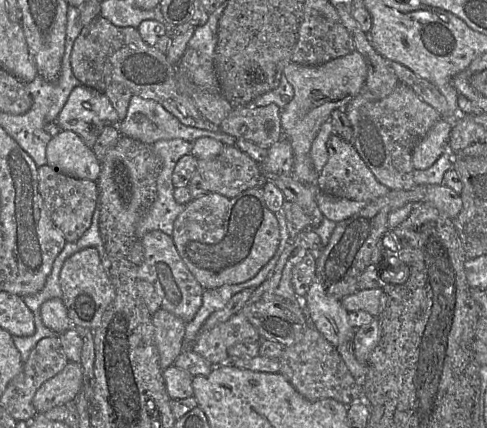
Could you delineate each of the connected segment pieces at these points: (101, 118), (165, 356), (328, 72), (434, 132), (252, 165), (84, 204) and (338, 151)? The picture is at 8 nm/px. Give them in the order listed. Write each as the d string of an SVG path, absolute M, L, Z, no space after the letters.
M83 85L72 90L56 119L60 130L74 132L90 148L101 136L104 126L119 121L117 111L105 94Z
M162 307L151 315L151 319L155 329L159 364L163 371L172 366L185 349L186 323Z
M354 51L345 56L316 66L288 64L283 70L283 77L294 89L292 100L281 109L281 127L283 137L293 149L294 157L306 157L311 143L320 127L329 122L335 109L344 109L363 89L368 74L364 57Z
M441 119L431 127L413 149L411 163L415 170L430 168L444 152L448 151L451 129L450 119Z
M225 145L216 157L197 160L197 164L207 191L229 198L267 181L260 164L234 145Z
M50 165L38 167L39 191L48 215L67 242L79 240L91 227L98 210L99 191L96 181L66 175Z
M332 134L326 144L328 159L318 174L316 190L326 195L368 203L386 195L390 189L382 185L367 167L350 142Z

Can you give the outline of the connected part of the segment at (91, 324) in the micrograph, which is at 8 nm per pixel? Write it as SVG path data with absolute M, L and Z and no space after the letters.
M84 248L68 257L60 271L61 300L67 309L71 323L93 331L100 323L105 310L116 297L115 287L107 273L98 250Z

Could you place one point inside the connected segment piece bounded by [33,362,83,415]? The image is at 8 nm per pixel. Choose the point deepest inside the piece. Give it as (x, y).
(62, 389)

